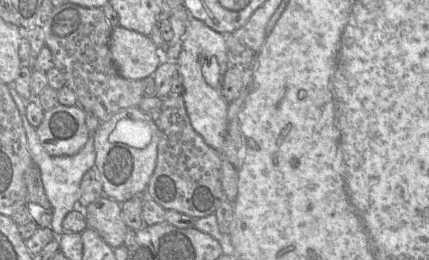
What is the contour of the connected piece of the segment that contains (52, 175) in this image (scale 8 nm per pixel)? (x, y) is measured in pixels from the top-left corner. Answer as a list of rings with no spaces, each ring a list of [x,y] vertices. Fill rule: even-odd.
[[[22,121],[28,142],[30,155],[40,169],[45,194],[53,208],[53,218],[50,228],[56,236],[64,233],[62,222],[64,217],[78,207],[80,183],[84,174],[95,166],[96,152],[94,148],[94,135],[91,135],[85,146],[72,156],[51,156],[41,145],[36,128],[28,121]]]

